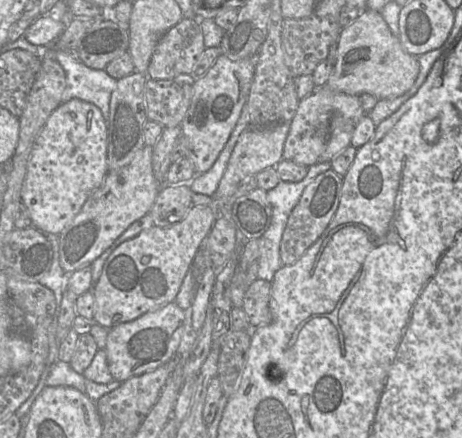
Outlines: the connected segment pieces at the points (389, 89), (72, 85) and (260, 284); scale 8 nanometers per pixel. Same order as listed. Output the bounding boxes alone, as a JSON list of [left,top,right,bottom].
[[326,9,420,100],[55,50,117,122],[242,279,272,327]]

